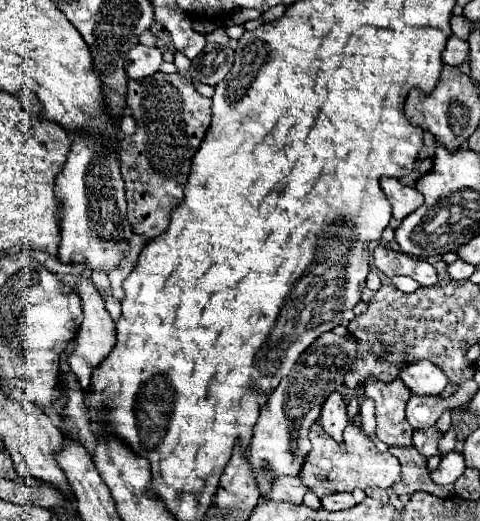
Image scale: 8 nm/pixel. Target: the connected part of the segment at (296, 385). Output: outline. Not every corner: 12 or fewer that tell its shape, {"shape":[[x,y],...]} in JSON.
{"shape":[[324,332],[260,408],[248,458],[262,496],[298,476],[310,424],[356,358]]}

